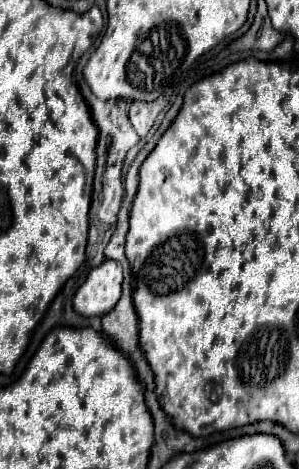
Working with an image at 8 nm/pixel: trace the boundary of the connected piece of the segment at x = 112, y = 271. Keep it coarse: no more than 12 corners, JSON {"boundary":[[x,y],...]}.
{"boundary":[[119,261],[91,269],[73,297],[83,317],[109,313],[121,297]]}

